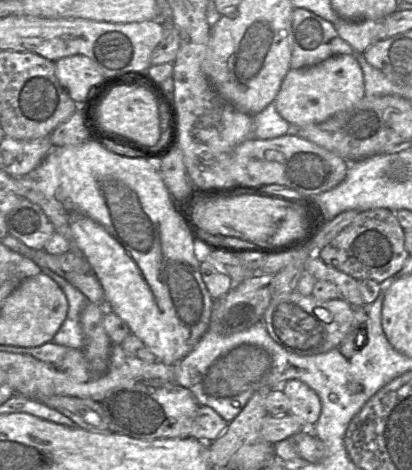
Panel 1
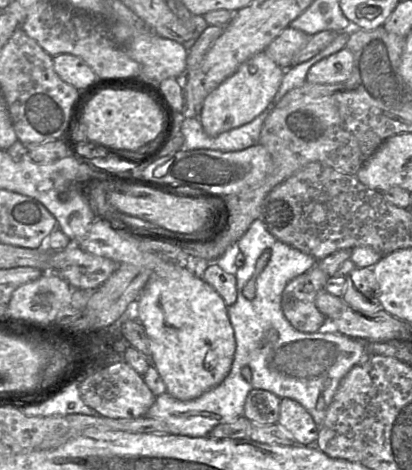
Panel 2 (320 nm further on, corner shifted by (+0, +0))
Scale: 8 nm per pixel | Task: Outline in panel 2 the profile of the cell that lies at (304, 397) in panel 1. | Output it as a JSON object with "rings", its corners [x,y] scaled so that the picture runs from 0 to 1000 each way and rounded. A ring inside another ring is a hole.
{"rings":[[[684,847],[675,902],[714,934],[718,947],[762,949],[774,909],[752,879],[721,853]]]}

